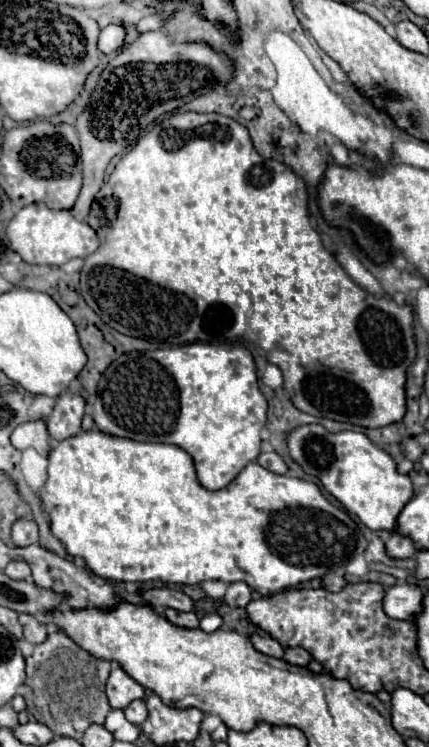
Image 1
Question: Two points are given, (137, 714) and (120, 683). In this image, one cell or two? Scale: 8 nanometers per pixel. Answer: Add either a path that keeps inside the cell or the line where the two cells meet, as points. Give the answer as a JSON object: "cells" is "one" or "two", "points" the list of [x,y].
{"cells":"two","points":[[124,711],[128,707],[128,704],[130,704],[130,702],[139,699],[145,699]]}

